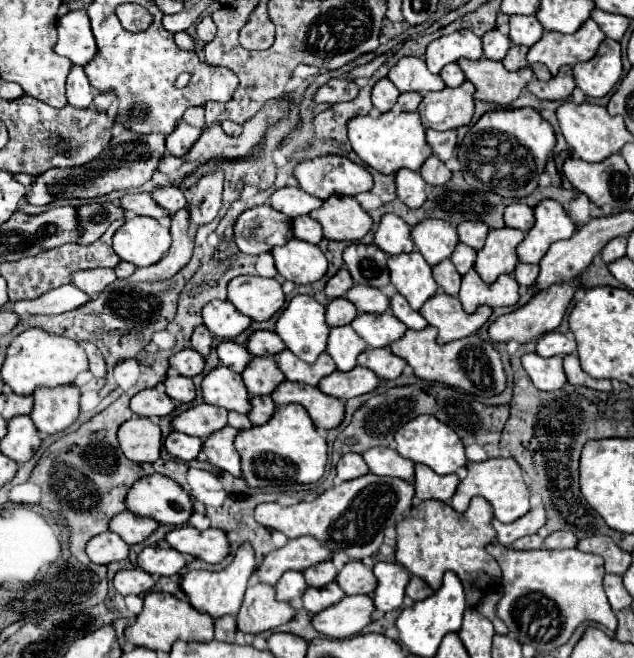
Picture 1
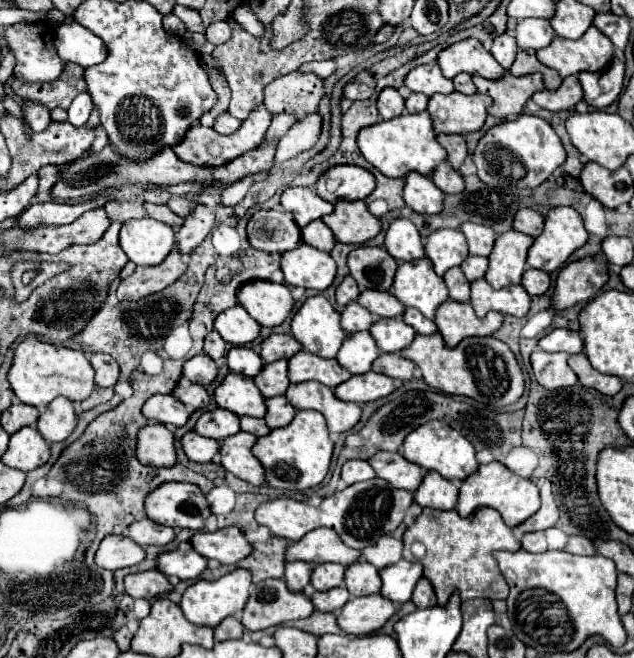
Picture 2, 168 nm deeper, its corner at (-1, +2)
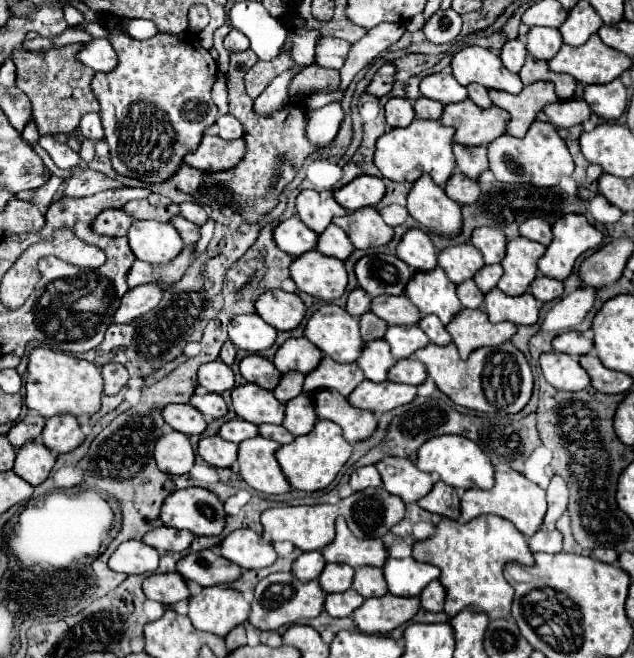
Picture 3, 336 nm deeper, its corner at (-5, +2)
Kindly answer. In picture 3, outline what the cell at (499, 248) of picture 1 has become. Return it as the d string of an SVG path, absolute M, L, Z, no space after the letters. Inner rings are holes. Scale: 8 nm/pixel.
M517 238L507 244L507 254L501 262L505 274L499 280L499 288L509 296L521 296L529 290L537 276L537 260L545 254L545 248L527 238Z

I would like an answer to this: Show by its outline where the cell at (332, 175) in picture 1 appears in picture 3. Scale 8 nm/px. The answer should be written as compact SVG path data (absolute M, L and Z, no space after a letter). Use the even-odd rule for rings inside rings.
M363 176L335 190L333 196L343 208L353 212L365 206L377 206L385 196L385 184L375 176Z

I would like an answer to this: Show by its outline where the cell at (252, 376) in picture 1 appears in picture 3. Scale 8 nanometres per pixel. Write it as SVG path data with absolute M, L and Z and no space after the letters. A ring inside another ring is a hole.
M297 372L283 374L277 390L273 390L275 398L279 402L283 402L283 404L289 402L289 400L293 400L295 396L299 396L303 392L303 380L305 380L305 376L303 374L297 374Z

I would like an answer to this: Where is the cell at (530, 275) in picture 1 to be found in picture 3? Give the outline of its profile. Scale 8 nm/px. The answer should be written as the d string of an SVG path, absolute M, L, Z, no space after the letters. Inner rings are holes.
M537 276L535 282L531 284L531 294L541 302L551 302L563 294L563 284L547 276Z

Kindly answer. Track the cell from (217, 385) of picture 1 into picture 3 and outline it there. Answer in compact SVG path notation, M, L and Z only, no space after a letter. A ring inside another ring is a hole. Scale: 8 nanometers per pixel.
M243 384L233 388L233 410L239 418L253 424L281 424L285 418L285 404L281 404L273 392L267 392L255 384Z

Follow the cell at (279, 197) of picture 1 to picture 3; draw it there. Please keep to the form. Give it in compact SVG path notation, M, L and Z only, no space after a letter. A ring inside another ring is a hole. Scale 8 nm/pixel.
M301 190L297 196L297 216L305 222L313 232L321 234L335 216L345 216L345 208L337 204L331 194L315 192L315 190Z

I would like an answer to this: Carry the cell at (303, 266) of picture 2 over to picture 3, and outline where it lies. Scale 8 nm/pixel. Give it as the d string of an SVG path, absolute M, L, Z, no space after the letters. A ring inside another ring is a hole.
M317 250L299 256L291 264L291 278L301 292L325 302L341 298L347 288L347 272L343 262L337 258L327 258Z

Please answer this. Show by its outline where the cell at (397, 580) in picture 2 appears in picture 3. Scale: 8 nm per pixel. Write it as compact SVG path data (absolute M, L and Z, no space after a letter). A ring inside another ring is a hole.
M389 558L383 566L383 572L389 592L395 596L419 596L421 590L441 574L437 566L417 562L415 558Z

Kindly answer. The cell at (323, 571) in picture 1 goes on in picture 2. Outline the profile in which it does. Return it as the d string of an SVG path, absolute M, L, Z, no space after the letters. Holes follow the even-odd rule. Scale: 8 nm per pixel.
M319 564L313 568L311 586L315 590L331 590L335 586L341 586L343 572L345 572L345 568L341 564Z

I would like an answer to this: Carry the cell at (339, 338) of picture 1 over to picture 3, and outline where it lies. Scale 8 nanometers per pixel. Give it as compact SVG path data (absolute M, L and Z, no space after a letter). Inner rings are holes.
M385 340L367 342L363 350L363 358L359 358L359 368L365 372L365 378L371 382L385 382L387 372L391 366L395 366L395 358L389 350L389 344Z

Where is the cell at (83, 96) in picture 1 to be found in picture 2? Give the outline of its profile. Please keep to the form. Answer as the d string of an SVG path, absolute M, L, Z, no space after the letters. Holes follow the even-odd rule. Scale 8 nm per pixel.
M79 92L75 96L75 100L71 102L69 110L67 110L69 112L69 122L73 126L83 126L87 122L87 118L89 118L91 110L93 110L93 100L91 100L89 92Z

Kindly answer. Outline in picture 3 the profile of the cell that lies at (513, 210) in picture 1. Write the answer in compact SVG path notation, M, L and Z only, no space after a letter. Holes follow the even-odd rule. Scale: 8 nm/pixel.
M529 218L527 222L523 222L523 226L519 230L521 230L521 236L525 236L533 242L539 242L543 246L549 246L553 240L551 226L547 222L543 222L541 218Z

